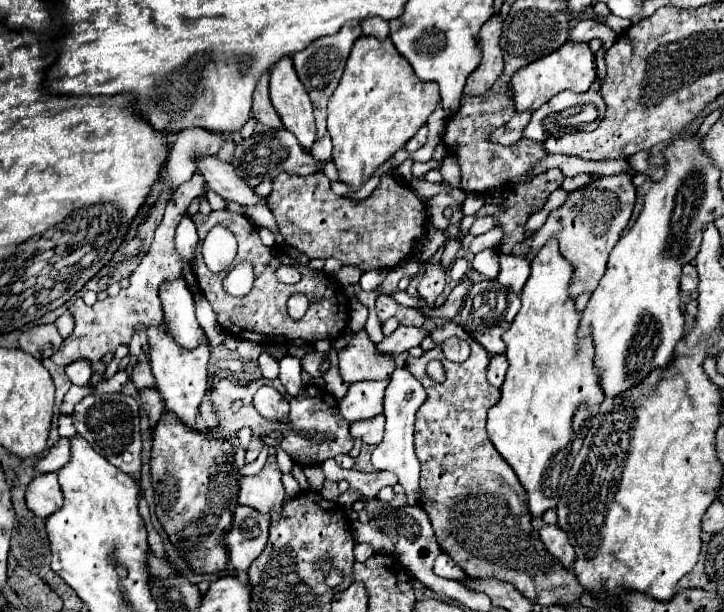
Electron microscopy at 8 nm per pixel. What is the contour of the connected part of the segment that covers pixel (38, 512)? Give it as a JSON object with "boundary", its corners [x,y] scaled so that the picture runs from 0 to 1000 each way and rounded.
{"boundary":[[[54,775],[54,778],[48,778],[43,784],[43,791],[37,794],[35,820],[37,820],[37,830],[54,846],[65,846],[73,837],[79,837],[87,824],[79,775]]]}

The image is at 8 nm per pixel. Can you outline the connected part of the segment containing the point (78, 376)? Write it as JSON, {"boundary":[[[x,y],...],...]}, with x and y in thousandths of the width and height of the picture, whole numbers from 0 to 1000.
{"boundary":[[[115,588],[106,592],[106,595],[90,598],[90,608],[93,608],[95,621],[98,621],[104,631],[120,631],[120,627],[123,627],[123,618],[126,618],[126,611],[128,611],[128,605],[123,601],[123,595],[117,595]]]}

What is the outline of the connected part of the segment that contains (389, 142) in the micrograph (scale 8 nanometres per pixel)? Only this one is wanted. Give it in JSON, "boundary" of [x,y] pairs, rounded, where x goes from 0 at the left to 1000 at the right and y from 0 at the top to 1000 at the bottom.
{"boundary":[[[499,59],[499,65],[493,65],[493,72],[488,75],[471,134],[460,150],[452,176],[452,212],[460,229],[457,261],[465,271],[468,297],[477,297],[488,314],[496,310],[526,268],[532,268],[551,242],[557,242],[576,219],[581,206],[590,203],[590,193],[598,186],[604,170],[606,170],[604,137],[598,134],[581,137],[570,124],[565,101],[551,85],[546,85],[546,75],[537,62],[523,69],[515,59]]]}

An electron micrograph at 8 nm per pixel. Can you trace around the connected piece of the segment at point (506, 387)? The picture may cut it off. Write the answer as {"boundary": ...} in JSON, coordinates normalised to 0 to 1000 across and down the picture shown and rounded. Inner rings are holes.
{"boundary":[[[761,389],[733,425],[733,451],[720,474],[722,500],[706,536],[695,546],[695,559],[700,562],[703,605],[692,631],[692,654],[675,670],[673,680],[675,719],[717,778],[722,797],[728,801],[731,833],[736,843],[747,843],[753,833],[769,827],[775,801],[783,788],[783,771],[802,732],[805,716],[814,706],[816,686],[822,683],[816,676],[825,676],[830,657],[836,654],[833,634],[822,611],[819,552],[797,549],[802,510],[794,503],[794,490],[786,484],[789,451],[791,451],[791,431],[775,418],[769,392]],[[802,667],[814,670],[816,676],[800,680]]]}

